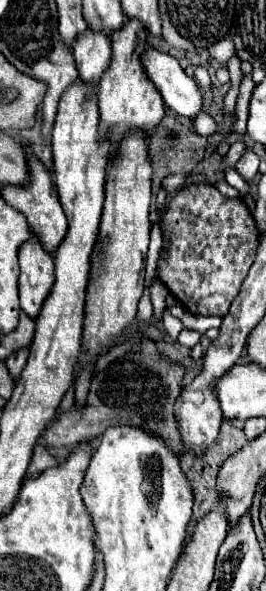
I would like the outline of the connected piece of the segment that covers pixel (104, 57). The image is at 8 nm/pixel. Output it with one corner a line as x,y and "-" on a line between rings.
86,32
78,34
78,44
72,48
76,66
80,72
80,80
88,84
98,84
102,72
110,62
110,40
102,36
102,32

